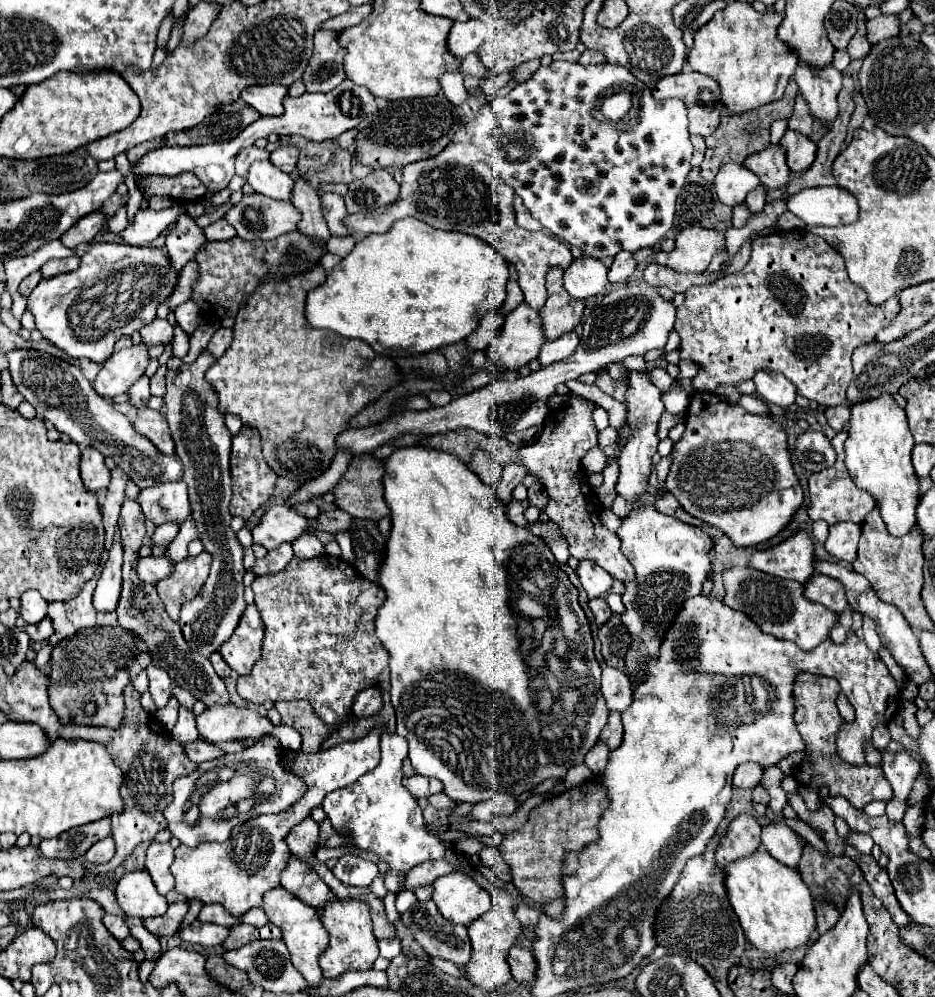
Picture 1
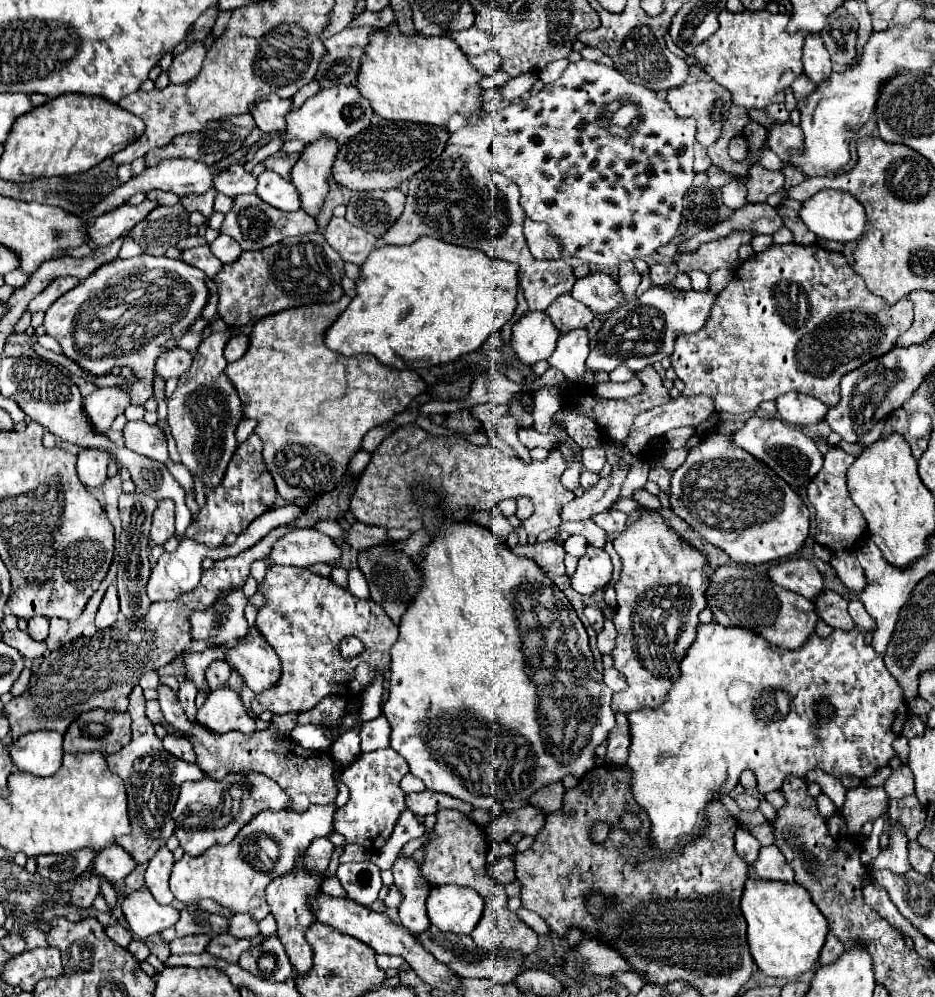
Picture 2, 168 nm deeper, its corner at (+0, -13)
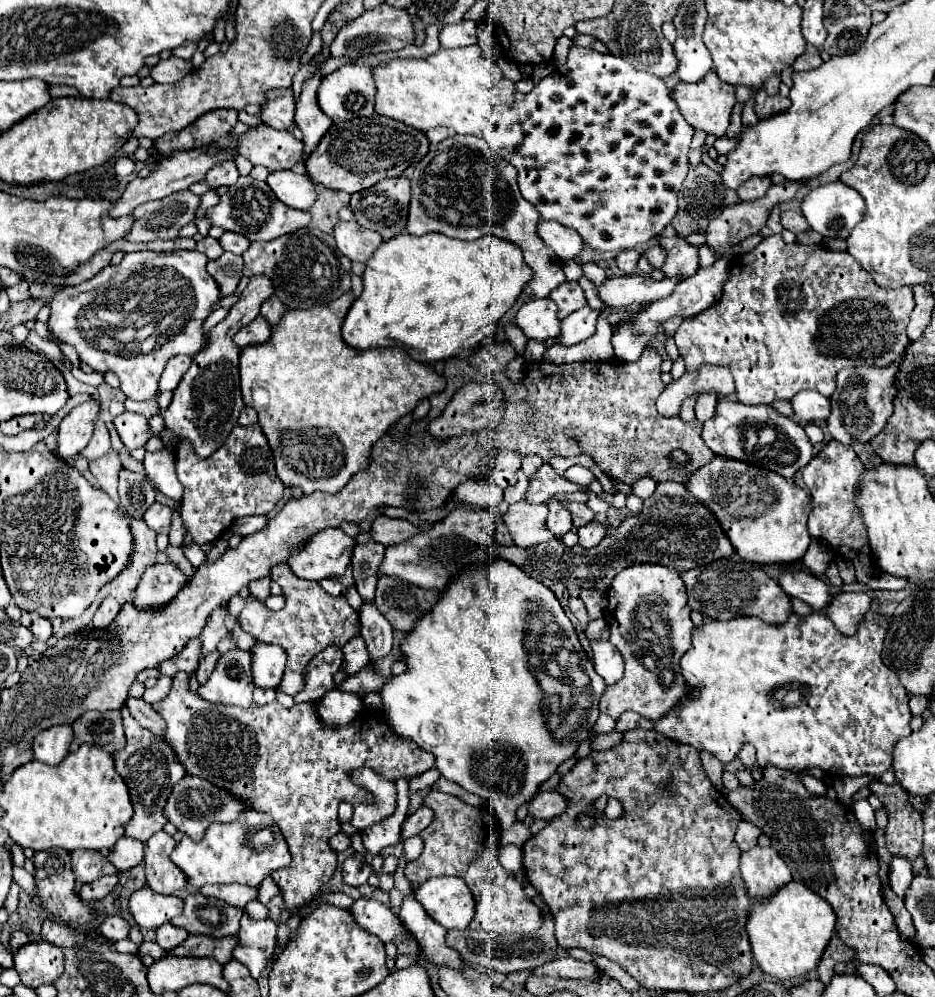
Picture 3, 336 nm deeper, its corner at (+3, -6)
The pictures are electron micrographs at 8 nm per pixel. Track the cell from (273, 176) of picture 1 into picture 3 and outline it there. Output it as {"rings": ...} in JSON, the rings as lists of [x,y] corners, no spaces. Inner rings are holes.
{"rings":[[[275,171],[269,175],[267,183],[275,191],[277,199],[293,209],[307,211],[317,199],[313,181],[299,171]]]}

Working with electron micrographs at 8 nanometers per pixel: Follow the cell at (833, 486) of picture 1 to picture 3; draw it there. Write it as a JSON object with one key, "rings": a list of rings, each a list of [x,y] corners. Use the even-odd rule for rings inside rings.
{"rings":[[[839,441],[827,443],[817,457],[809,461],[809,465],[803,469],[803,481],[811,493],[813,499],[813,511],[809,515],[809,535],[815,539],[823,539],[837,549],[843,557],[851,559],[855,565],[857,581],[869,585],[871,589],[885,589],[885,591],[901,591],[907,583],[905,579],[897,579],[893,575],[885,575],[877,569],[875,559],[869,549],[867,531],[861,521],[861,511],[855,505],[855,497],[859,493],[857,485],[861,481],[861,475],[865,473],[865,465],[849,445],[841,445]]]}

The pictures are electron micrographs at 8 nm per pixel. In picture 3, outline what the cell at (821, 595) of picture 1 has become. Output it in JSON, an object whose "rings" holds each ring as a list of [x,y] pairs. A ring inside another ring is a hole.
{"rings":[[[839,593],[827,607],[827,617],[843,635],[853,635],[871,605],[867,593]]]}

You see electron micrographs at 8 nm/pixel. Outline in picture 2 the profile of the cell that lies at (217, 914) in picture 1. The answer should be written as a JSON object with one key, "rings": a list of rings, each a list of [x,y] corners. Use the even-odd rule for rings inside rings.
{"rings":[[[234,914],[228,918],[228,934],[234,938],[258,936],[258,922],[248,918],[248,914]]]}

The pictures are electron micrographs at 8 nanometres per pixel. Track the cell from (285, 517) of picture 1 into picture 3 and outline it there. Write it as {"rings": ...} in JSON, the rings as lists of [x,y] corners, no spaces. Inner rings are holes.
{"rings":[[[341,529],[321,531],[321,535],[317,535],[301,555],[293,555],[287,565],[301,579],[321,581],[327,577],[339,577],[347,571],[355,545],[355,539]]]}

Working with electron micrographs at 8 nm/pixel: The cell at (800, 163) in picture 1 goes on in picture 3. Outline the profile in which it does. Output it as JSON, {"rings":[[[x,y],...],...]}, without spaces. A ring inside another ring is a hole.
{"rings":[[[763,89],[755,93],[755,111],[757,111],[757,117],[759,119],[767,119],[779,111],[785,111],[789,107],[789,97],[781,97],[779,93],[777,95],[767,95]]]}

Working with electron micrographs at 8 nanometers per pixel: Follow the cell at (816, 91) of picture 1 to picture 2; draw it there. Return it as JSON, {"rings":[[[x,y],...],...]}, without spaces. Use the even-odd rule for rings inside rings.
{"rings":[[[816,34],[806,36],[802,64],[804,64],[804,74],[814,82],[814,86],[820,86],[822,82],[826,82],[830,78],[832,60],[830,60],[830,54],[824,48],[824,42],[820,36],[816,36]]]}

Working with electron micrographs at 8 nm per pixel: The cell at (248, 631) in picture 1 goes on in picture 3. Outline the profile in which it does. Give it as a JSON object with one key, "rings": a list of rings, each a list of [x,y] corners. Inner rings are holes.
{"rings":[[[257,643],[253,651],[253,681],[263,689],[277,689],[285,671],[285,651],[277,645]]]}

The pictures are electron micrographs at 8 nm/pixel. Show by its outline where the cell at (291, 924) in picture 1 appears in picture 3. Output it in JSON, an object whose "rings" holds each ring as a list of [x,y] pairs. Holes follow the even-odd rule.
{"rings":[[[177,673],[173,677],[173,685],[169,695],[155,703],[153,709],[163,717],[165,721],[165,741],[171,745],[171,749],[177,753],[179,761],[185,765],[189,775],[207,779],[209,783],[219,785],[227,793],[231,793],[235,799],[241,799],[249,809],[265,811],[269,813],[275,823],[279,825],[289,853],[293,857],[289,867],[277,869],[271,873],[273,881],[279,885],[285,903],[289,909],[301,909],[305,903],[309,903],[319,887],[331,879],[337,867],[337,851],[329,847],[329,839],[341,831],[341,821],[337,817],[339,803],[369,803],[373,799],[369,791],[365,791],[361,785],[353,783],[349,777],[351,771],[369,767],[377,771],[383,779],[397,781],[397,779],[415,779],[421,773],[429,771],[433,767],[433,755],[429,751],[419,753],[419,745],[411,739],[405,739],[397,735],[391,725],[385,721],[383,713],[371,711],[363,707],[359,715],[345,725],[331,727],[323,723],[317,715],[319,701],[307,701],[307,703],[295,703],[293,707],[283,707],[279,701],[271,705],[251,705],[249,709],[241,709],[235,705],[215,705],[205,699],[201,699],[197,693],[189,687],[189,675]]]}

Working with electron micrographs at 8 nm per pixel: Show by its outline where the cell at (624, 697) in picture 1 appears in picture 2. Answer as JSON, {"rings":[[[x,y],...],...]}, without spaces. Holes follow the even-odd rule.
{"rings":[[[604,670],[604,682],[608,688],[612,688],[612,692],[620,692],[626,688],[626,678],[618,672],[618,670]]]}

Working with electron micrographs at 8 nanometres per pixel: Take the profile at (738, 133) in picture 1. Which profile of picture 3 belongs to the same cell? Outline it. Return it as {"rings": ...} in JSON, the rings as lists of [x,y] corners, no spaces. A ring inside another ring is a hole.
{"rings":[[[743,107],[733,109],[731,123],[729,123],[729,129],[727,129],[727,137],[737,137],[741,133],[741,111],[743,111]]]}

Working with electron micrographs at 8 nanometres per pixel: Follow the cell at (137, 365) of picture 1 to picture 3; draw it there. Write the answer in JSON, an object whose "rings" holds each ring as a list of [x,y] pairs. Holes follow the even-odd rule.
{"rings":[[[87,401],[77,405],[71,413],[63,417],[57,427],[57,457],[69,461],[77,457],[89,443],[93,435],[93,425],[99,417],[99,403]]]}

